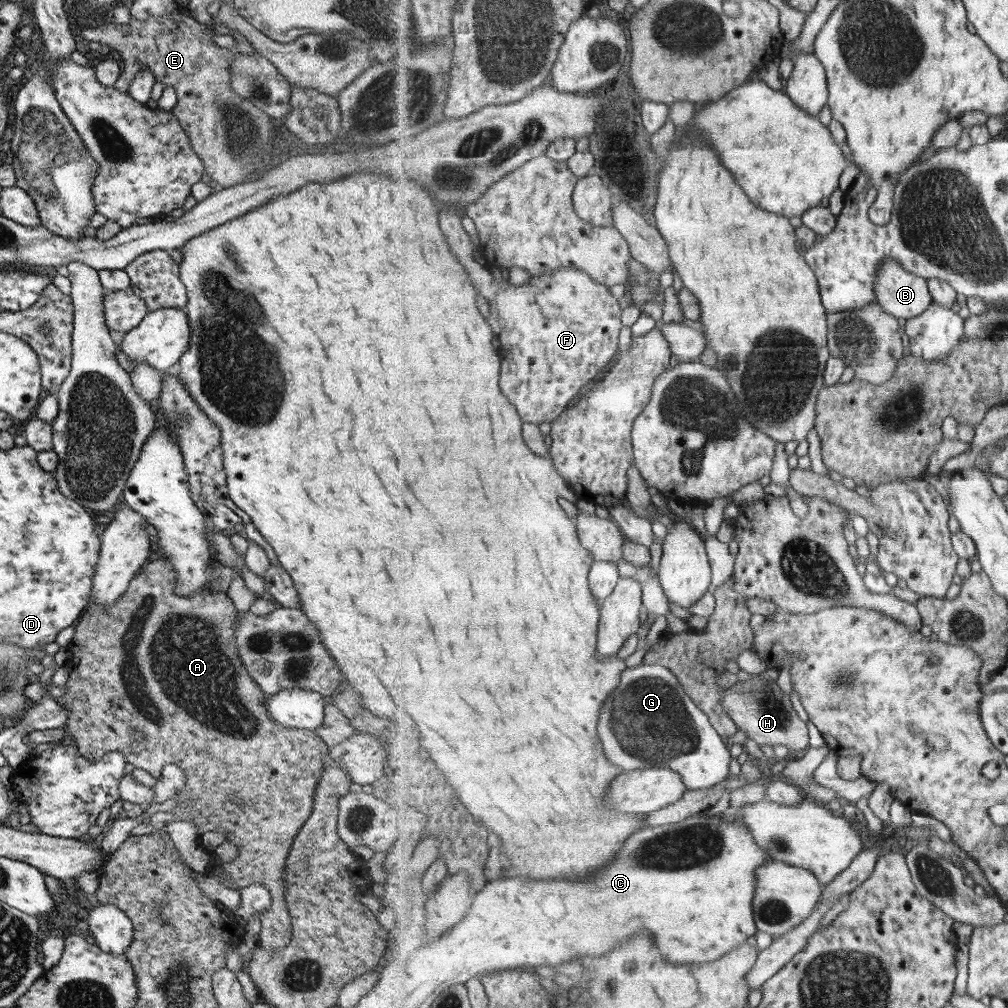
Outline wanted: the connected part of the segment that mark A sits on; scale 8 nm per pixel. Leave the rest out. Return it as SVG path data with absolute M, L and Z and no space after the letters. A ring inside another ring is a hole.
M161 558L149 562L145 568L140 569L129 581L125 592L109 606L87 605L80 617L73 623L74 633L67 649L71 652L69 663L69 676L64 684L65 695L63 695L63 708L67 710L67 719L64 728L68 734L69 742L76 747L79 755L88 760L97 760L107 752L118 752L123 754L125 762L136 768L148 772L155 780L160 777L160 772L165 765L177 765L186 776L186 785L182 790L173 796L175 806L171 813L181 822L193 822L198 826L198 834L207 830L216 830L227 833L225 841L231 841L237 847L237 854L233 860L217 864L223 869L226 876L231 878L232 884L227 888L239 890L251 883L261 883L269 891L271 902L260 917L260 930L257 944L265 951L280 951L290 941L291 916L288 914L286 902L282 895L281 869L284 866L288 855L290 844L301 828L301 825L308 819L313 808L313 795L321 769L327 764L327 746L319 739L314 731L283 728L277 721L269 718L265 710L265 695L259 686L249 678L243 663L236 651L234 634L236 631L236 618L241 612L237 611L226 593L213 591L212 589L199 589L187 596L179 596L174 593L174 568L169 561ZM130 730L143 732L143 743L133 743L130 739Z

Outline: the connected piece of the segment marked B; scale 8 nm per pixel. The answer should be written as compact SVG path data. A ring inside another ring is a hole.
M888 260L876 274L876 300L893 316L906 322L923 314L933 303L928 280Z

